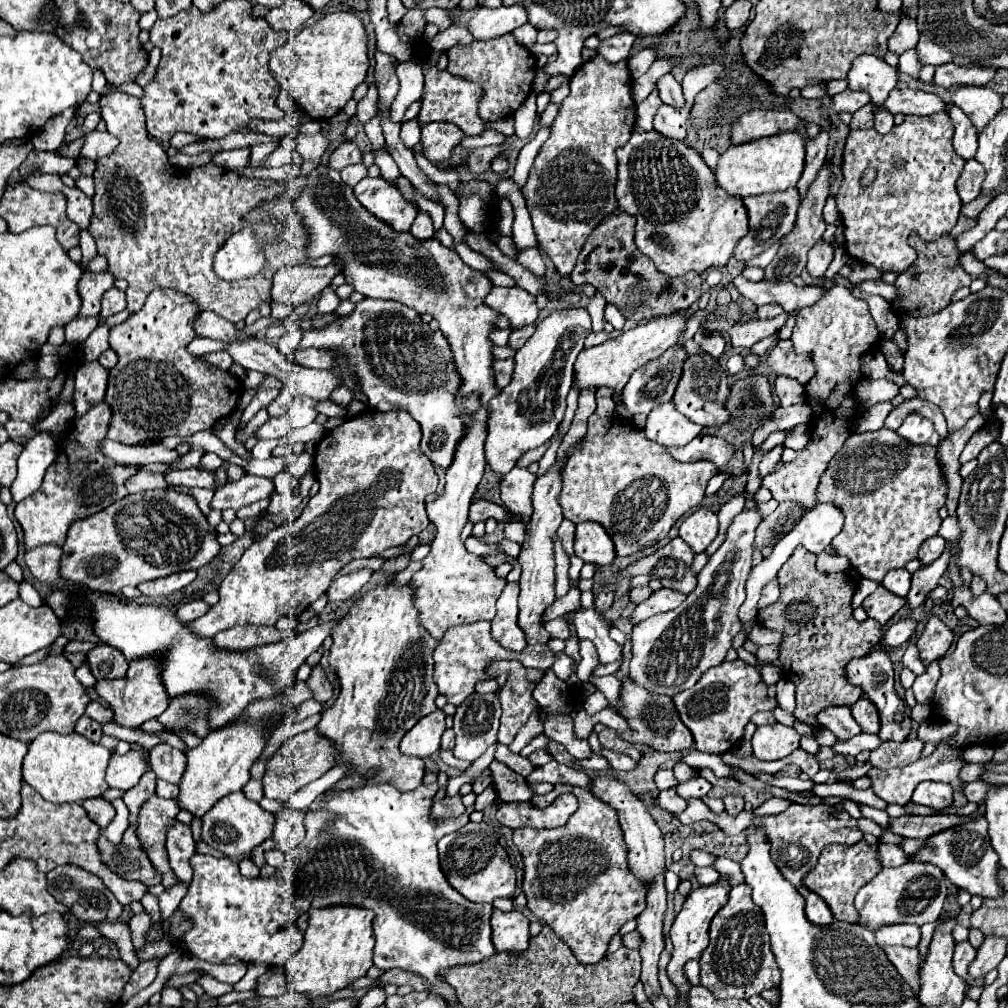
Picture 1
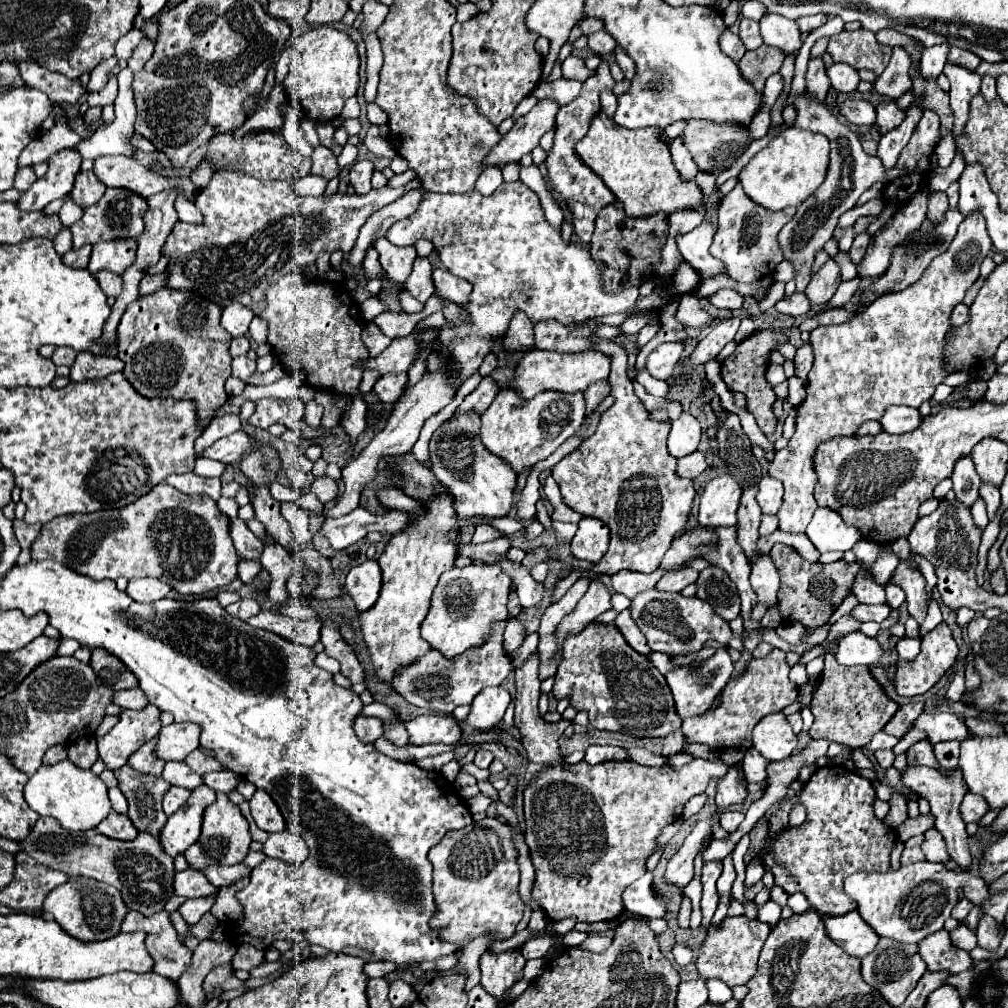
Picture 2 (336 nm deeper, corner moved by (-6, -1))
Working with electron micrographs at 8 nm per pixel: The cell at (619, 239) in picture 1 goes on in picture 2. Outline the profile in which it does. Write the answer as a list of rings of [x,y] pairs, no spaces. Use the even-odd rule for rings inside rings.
[[[618,200],[600,210],[590,252],[594,262],[598,262],[598,268],[602,270],[606,292],[616,294],[626,286],[640,286],[642,280],[650,280],[660,262],[660,250],[664,244],[660,244],[658,238],[662,238],[666,226],[666,214],[654,214],[650,218],[630,218],[624,214]]]

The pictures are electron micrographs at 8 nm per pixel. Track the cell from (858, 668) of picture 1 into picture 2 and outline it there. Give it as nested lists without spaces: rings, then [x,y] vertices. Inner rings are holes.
[[[922,740],[922,742],[914,744],[914,746],[910,746],[906,756],[908,756],[908,764],[912,764],[912,766],[930,766],[930,768],[940,770],[942,774],[948,774],[948,776],[952,774],[952,770],[946,770],[946,768],[938,766],[938,762],[936,762],[936,758],[932,754],[932,744],[928,740]]]

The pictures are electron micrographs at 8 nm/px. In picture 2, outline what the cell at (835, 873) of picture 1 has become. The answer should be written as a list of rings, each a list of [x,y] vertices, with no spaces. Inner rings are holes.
[[[834,764],[816,768],[816,772],[804,784],[802,792],[784,800],[780,810],[776,810],[768,820],[768,838],[766,838],[764,848],[760,850],[760,856],[762,856],[764,868],[772,870],[776,886],[784,888],[786,894],[802,892],[812,902],[814,910],[818,910],[822,914],[842,916],[842,914],[854,910],[856,902],[844,894],[846,876],[856,874],[856,872],[886,872],[886,870],[890,870],[890,852],[898,840],[896,832],[874,816],[874,800],[876,800],[876,794],[874,794],[872,782],[866,778],[860,778],[852,770],[846,770],[846,768],[840,768]],[[796,804],[802,804],[806,808],[806,820],[796,828],[790,828],[788,814]]]

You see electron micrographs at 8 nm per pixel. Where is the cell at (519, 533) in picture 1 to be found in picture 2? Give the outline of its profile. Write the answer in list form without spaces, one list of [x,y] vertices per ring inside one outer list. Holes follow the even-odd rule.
[[[510,618],[510,620],[508,620],[508,626],[506,626],[506,630],[504,630],[504,642],[502,642],[504,652],[510,656],[510,654],[522,644],[522,640],[524,640],[524,634],[522,634],[520,622],[518,622],[516,618]]]

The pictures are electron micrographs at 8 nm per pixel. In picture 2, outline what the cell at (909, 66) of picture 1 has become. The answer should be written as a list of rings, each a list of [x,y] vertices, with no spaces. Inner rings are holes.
[[[952,48],[952,50],[950,50],[950,58],[948,58],[948,62],[960,64],[960,66],[964,66],[964,68],[968,68],[968,70],[976,70],[976,68],[978,68],[978,64],[982,62],[982,58],[980,58],[980,56],[976,56],[974,52],[970,52],[970,50]]]

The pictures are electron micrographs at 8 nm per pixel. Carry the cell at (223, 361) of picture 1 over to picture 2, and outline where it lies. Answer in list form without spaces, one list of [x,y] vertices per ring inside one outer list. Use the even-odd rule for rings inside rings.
[[[246,336],[232,338],[232,342],[230,342],[230,356],[234,358],[236,354],[246,354],[248,348],[250,348],[250,340]]]

